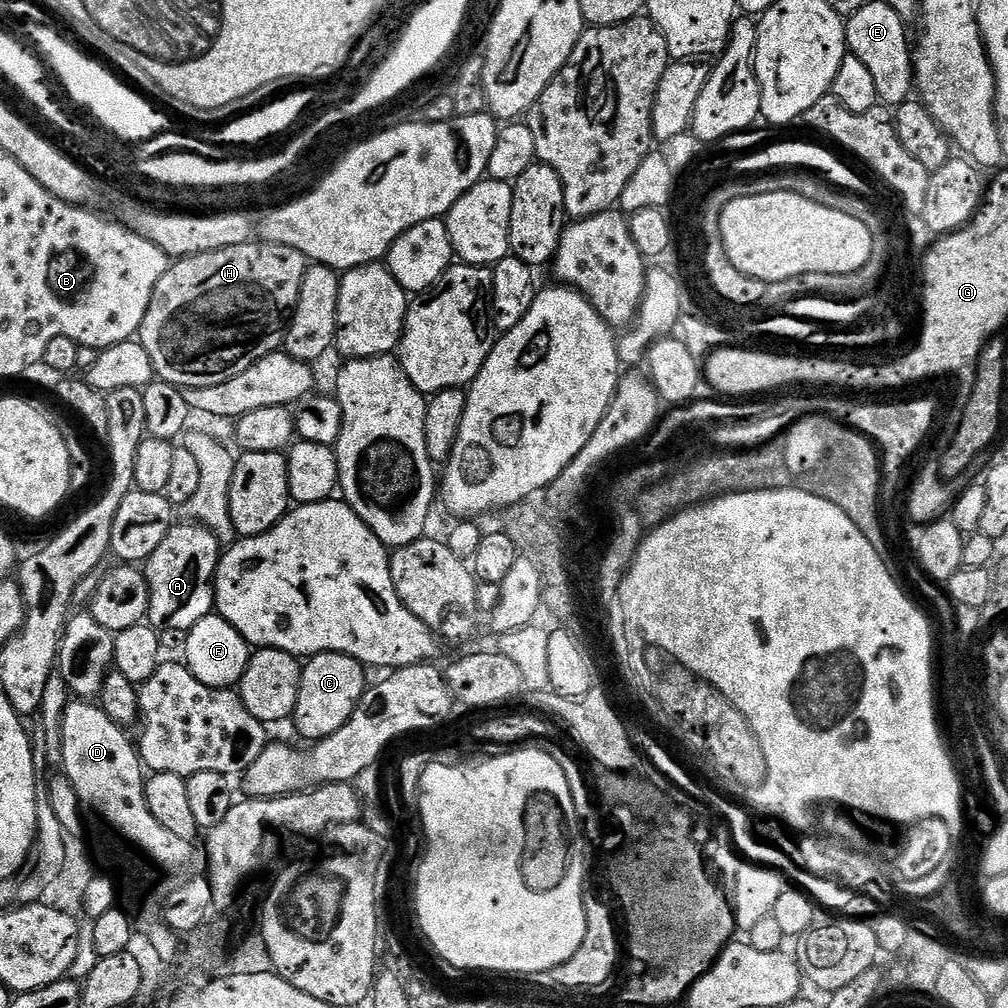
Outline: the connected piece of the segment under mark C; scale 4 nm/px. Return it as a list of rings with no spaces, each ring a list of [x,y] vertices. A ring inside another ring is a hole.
[[[323,652],[311,657],[301,667],[296,708],[290,717],[291,723],[296,723],[297,734],[307,742],[315,742],[342,730],[342,726],[350,722],[366,691],[364,672],[365,665],[346,654]]]

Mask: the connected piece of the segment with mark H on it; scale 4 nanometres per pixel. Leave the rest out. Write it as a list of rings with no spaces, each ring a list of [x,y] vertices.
[[[249,242],[226,246],[198,256],[186,256],[169,263],[166,274],[158,282],[138,333],[155,375],[175,388],[202,388],[230,382],[230,378],[250,370],[254,362],[272,352],[281,351],[290,313],[295,309],[302,280],[310,267],[304,255],[290,246],[267,242]]]

